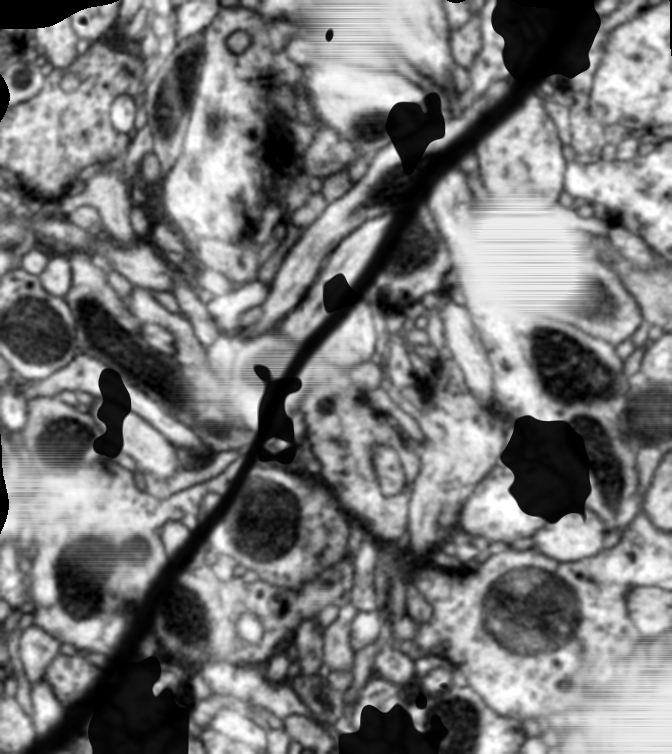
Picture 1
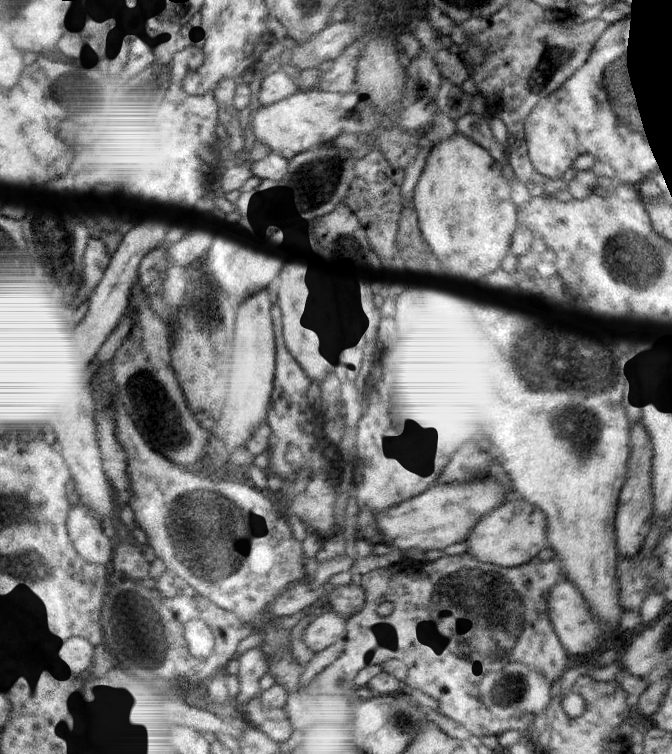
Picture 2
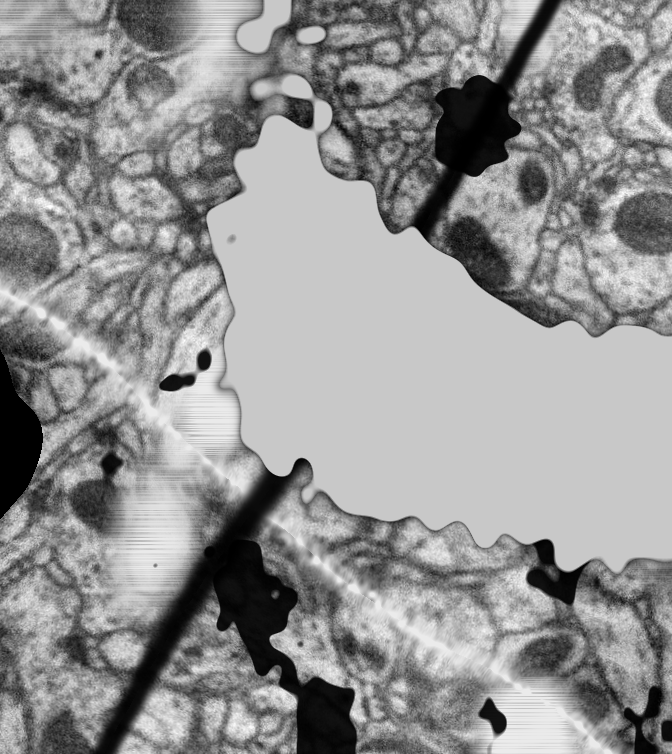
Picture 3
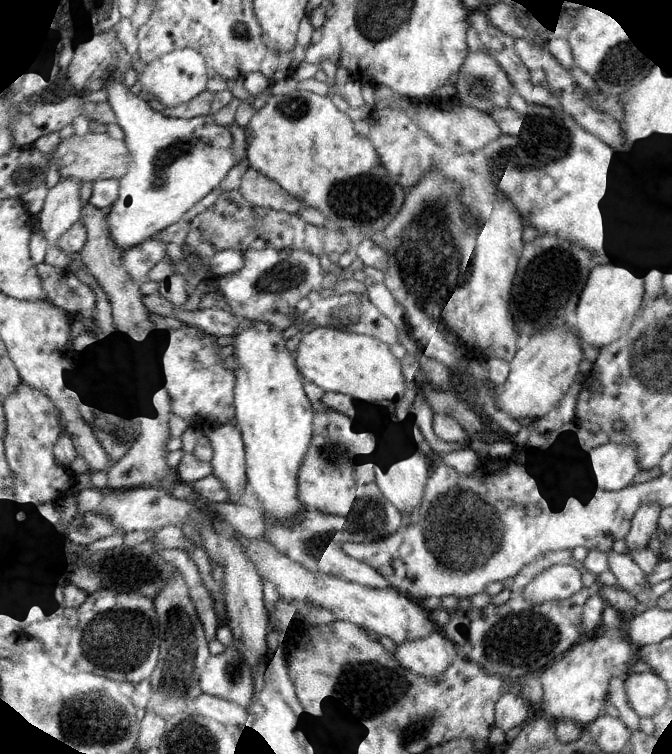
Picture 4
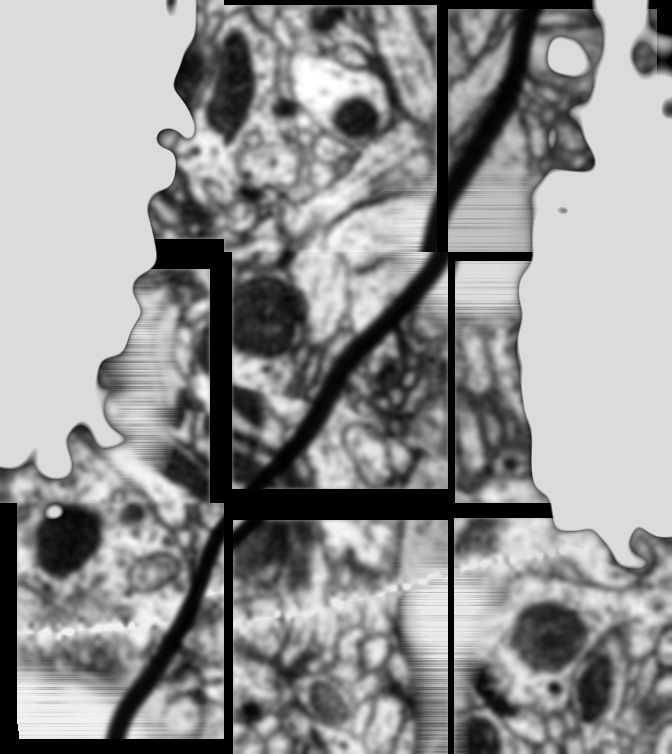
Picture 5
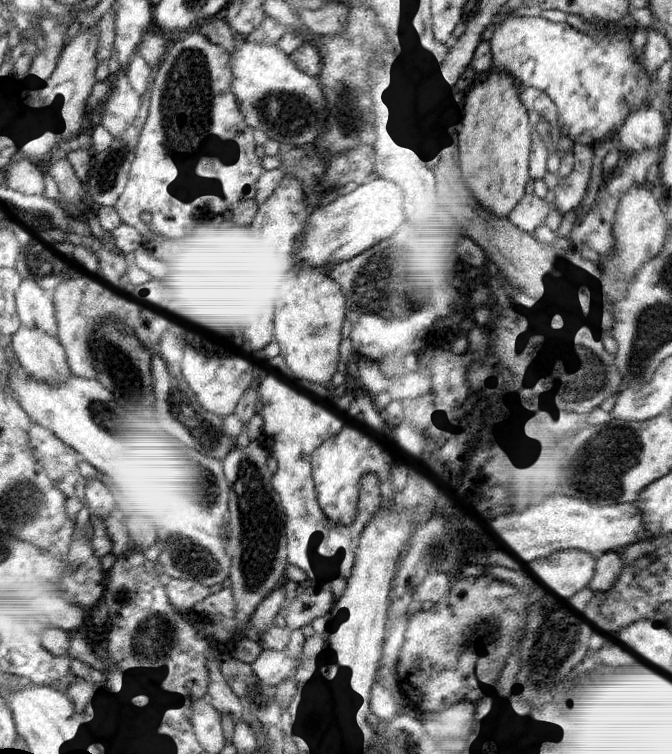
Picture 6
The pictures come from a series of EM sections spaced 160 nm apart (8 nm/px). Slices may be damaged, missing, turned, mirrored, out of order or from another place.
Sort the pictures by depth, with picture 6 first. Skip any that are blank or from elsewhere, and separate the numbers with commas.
6, 5, 1, 2, 4, 3

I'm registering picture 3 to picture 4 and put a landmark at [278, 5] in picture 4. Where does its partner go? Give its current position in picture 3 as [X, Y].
[622, 115]

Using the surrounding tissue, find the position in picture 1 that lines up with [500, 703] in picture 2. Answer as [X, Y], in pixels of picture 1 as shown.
[562, 694]

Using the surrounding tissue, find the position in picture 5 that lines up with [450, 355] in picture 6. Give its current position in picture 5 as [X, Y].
[481, 328]

